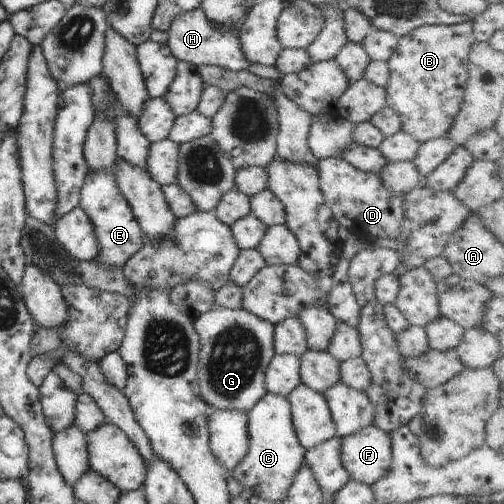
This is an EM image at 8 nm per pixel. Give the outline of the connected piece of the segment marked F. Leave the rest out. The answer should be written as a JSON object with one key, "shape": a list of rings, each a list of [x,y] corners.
{"shape":[[[370,425],[339,439],[341,461],[350,480],[371,486],[388,472],[393,459],[389,433]]]}

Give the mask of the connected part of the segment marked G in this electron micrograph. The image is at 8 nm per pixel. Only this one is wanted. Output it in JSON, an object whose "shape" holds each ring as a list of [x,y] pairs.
{"shape":[[[216,306],[193,319],[199,336],[200,352],[197,366],[197,381],[200,396],[211,406],[212,411],[231,410],[247,413],[267,393],[265,374],[274,358],[274,325],[242,309],[227,309]]]}

